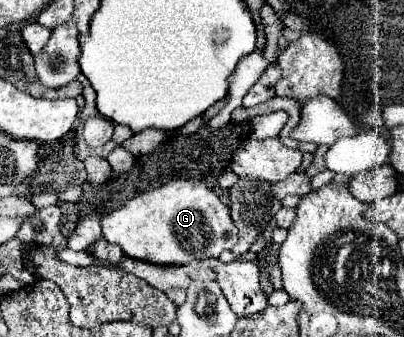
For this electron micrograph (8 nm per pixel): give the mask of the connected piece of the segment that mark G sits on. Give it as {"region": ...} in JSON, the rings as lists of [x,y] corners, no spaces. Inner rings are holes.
{"region":[[[175,178],[159,188],[153,188],[149,192],[131,198],[121,208],[107,214],[101,224],[103,224],[103,238],[113,244],[119,244],[127,256],[151,264],[161,264],[161,266],[189,264],[193,260],[205,260],[205,258],[219,258],[223,250],[229,250],[237,242],[237,228],[233,226],[229,208],[201,180],[189,180],[189,178]]]}

